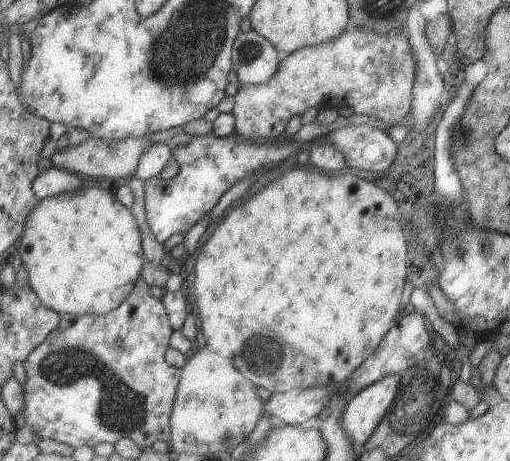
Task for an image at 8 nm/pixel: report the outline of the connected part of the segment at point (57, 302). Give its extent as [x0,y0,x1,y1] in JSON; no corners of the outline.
[16,186,145,315]

